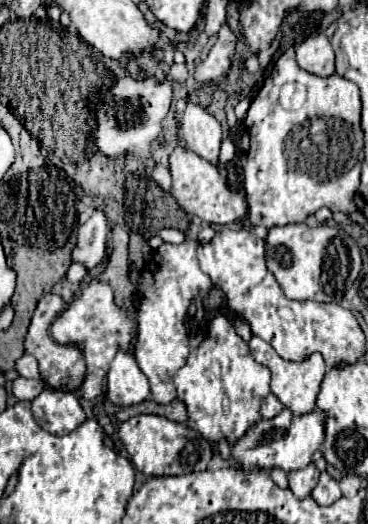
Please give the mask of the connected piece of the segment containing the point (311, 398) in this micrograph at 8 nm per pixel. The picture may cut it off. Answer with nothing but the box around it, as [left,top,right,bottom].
[250,337,326,415]

